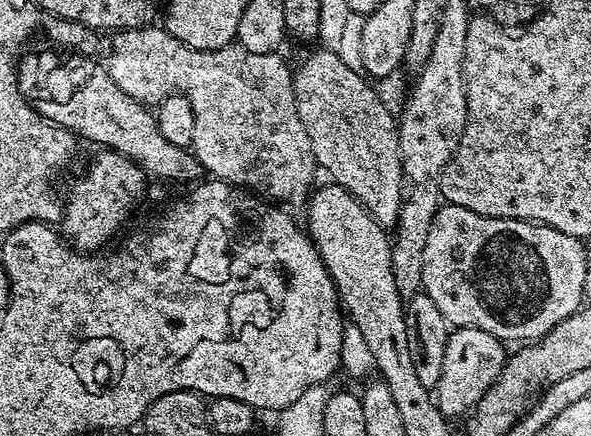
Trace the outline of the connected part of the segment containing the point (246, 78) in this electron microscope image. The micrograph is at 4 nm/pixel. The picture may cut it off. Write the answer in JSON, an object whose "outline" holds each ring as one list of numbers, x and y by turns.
{"outline":[[161,25,122,29,112,37,113,56,106,61,105,68,121,91,148,107,158,106,174,94,189,99,194,113,194,143,191,149,210,176,236,187,246,187,291,209,302,210,306,206,318,165,299,115,293,71,283,56,279,53,254,54,238,43,213,51,201,51,181,43]]}

